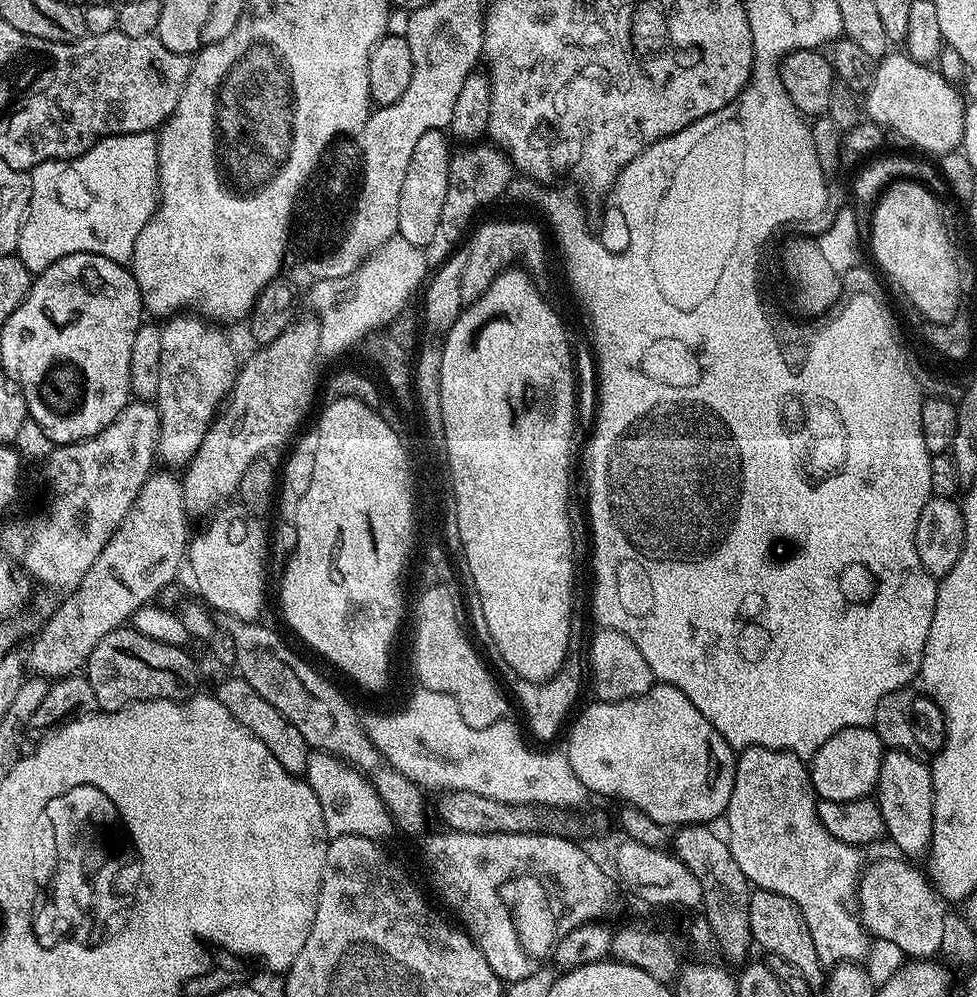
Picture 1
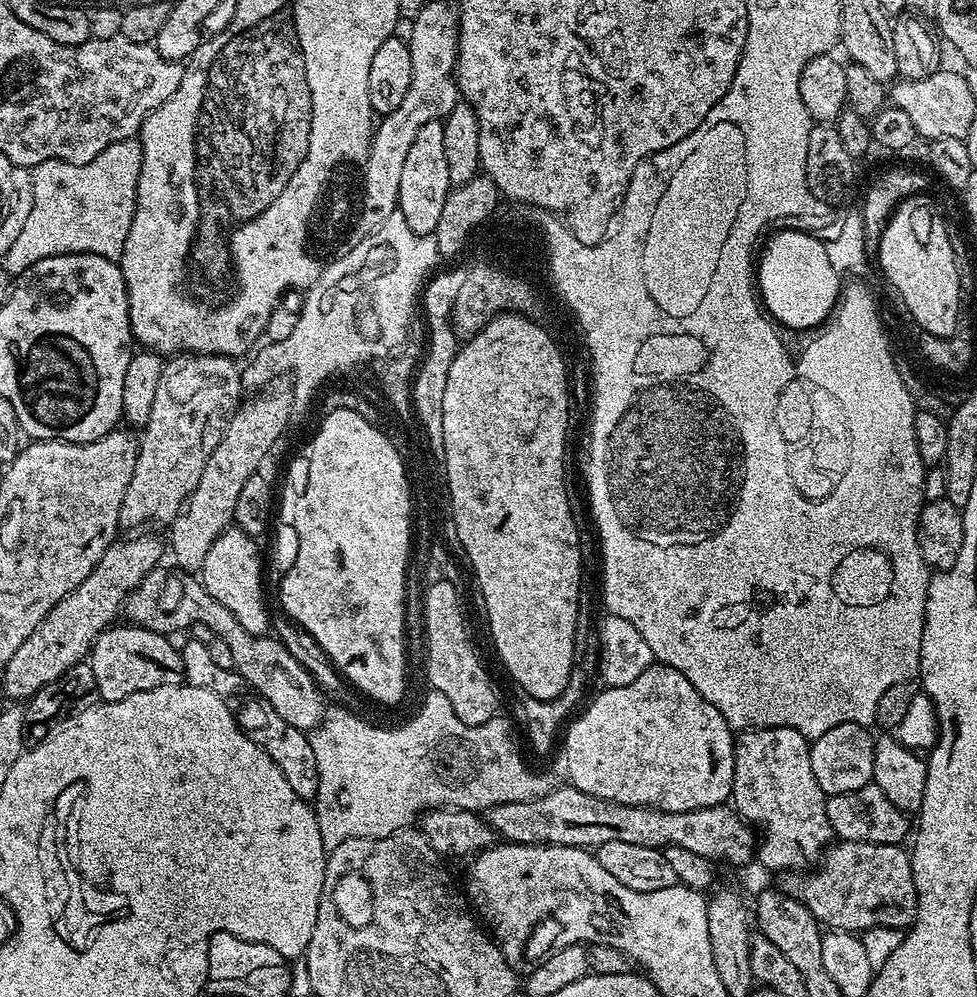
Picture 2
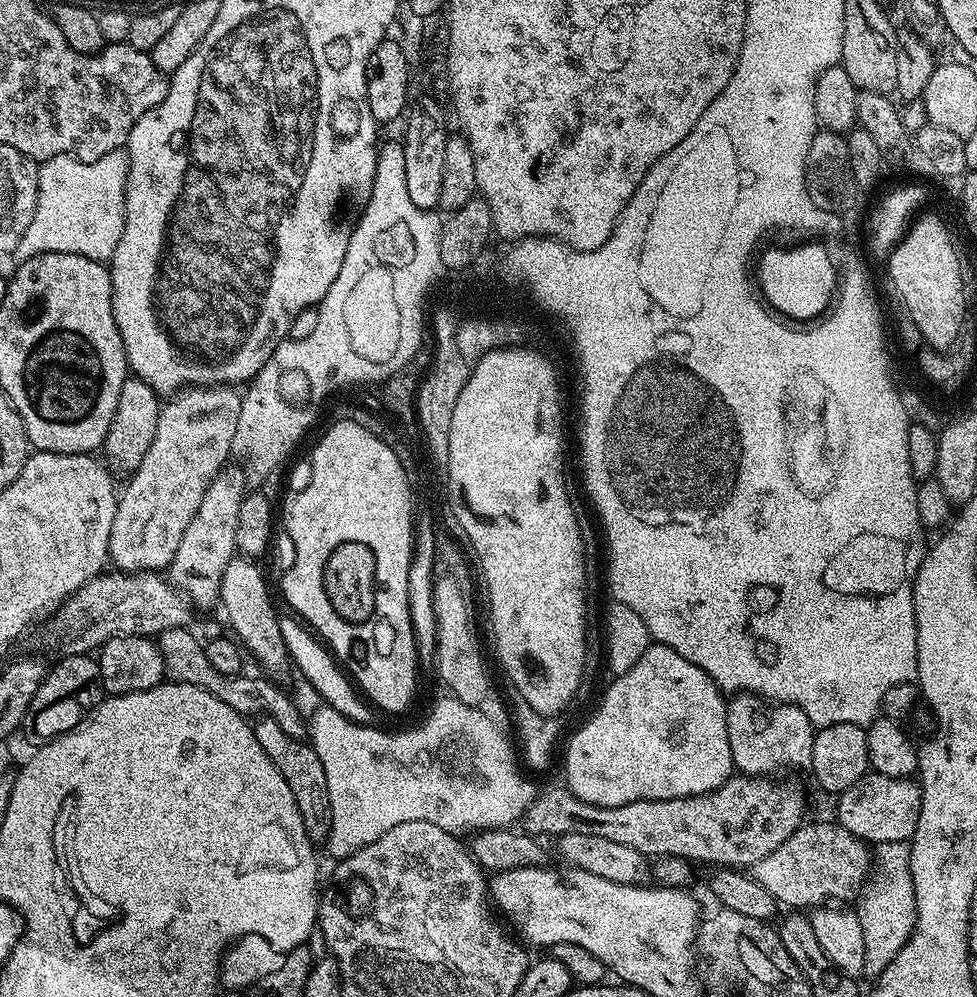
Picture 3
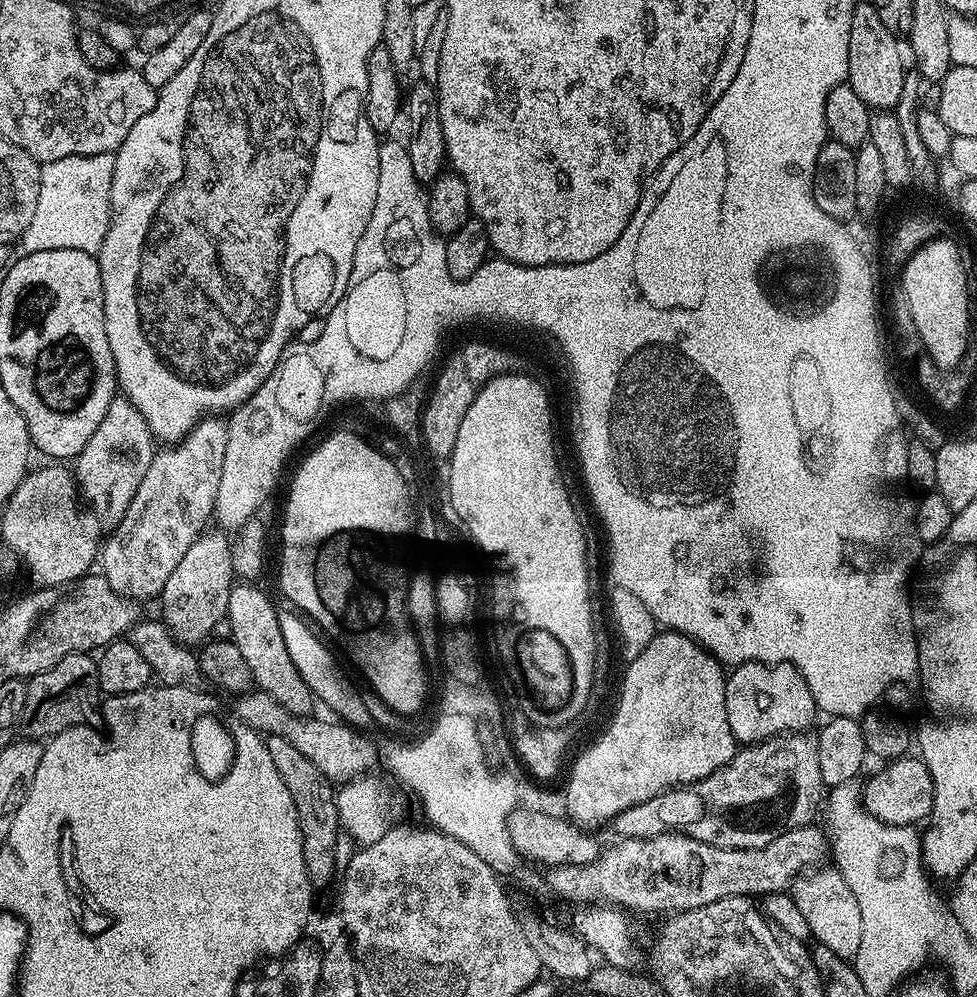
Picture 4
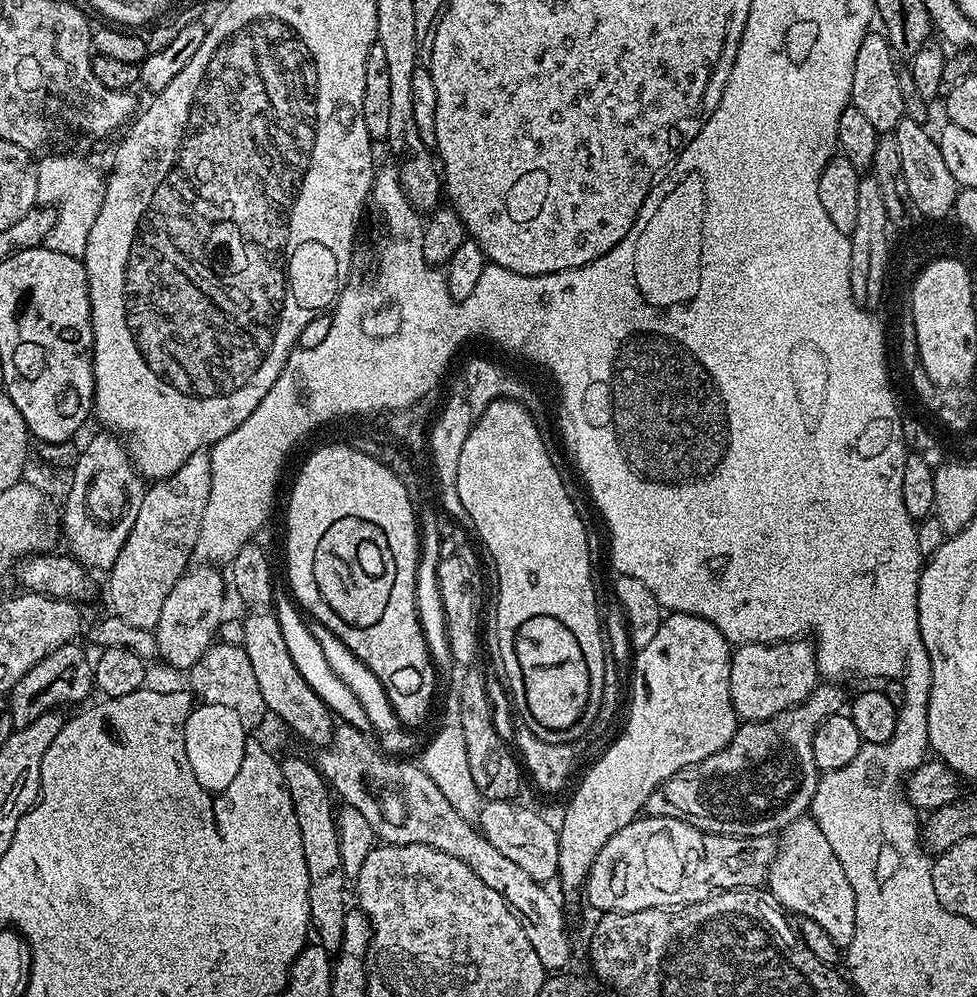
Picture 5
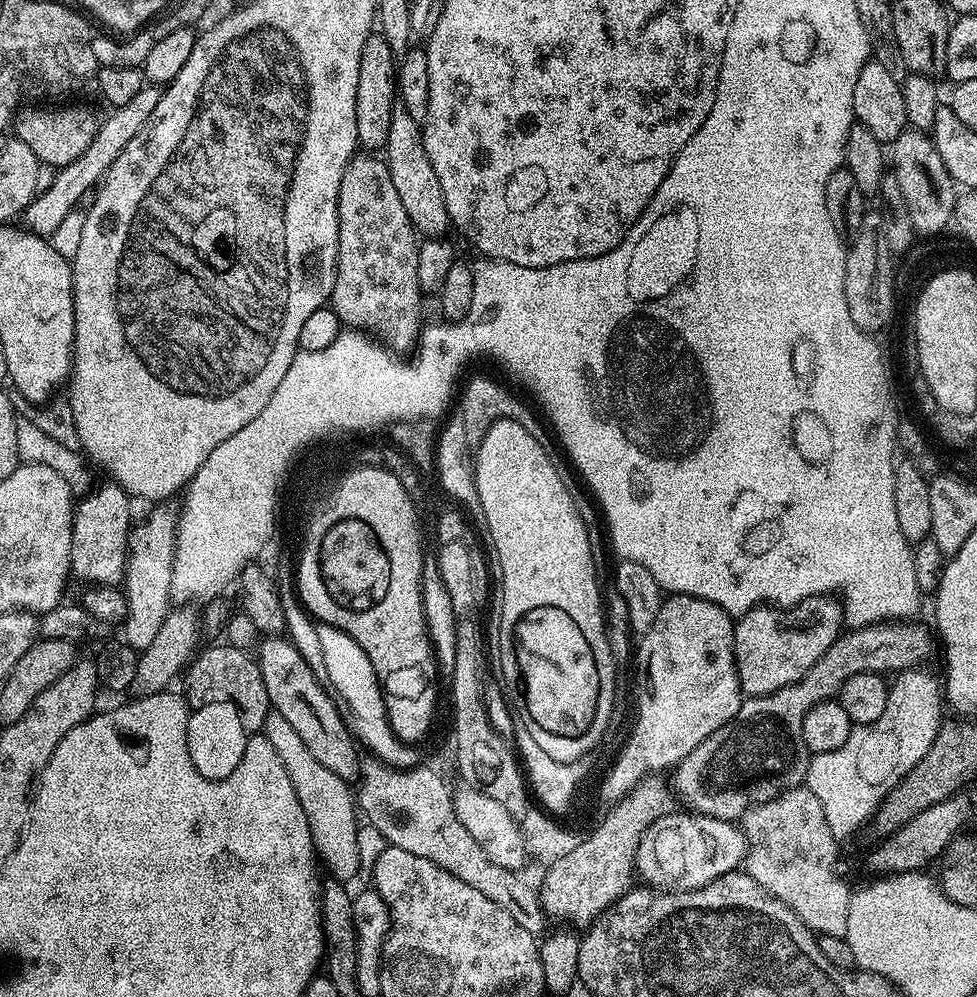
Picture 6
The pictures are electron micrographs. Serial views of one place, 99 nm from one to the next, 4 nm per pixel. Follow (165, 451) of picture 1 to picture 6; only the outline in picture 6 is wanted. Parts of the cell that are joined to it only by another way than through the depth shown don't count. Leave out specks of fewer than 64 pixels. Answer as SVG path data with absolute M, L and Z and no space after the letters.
M156 506L144 521L133 527L128 537L128 563L124 566L122 591L125 596L127 612L122 623L123 643L131 648L142 650L154 642L158 630L162 630L162 622L166 622L173 603L170 594L170 578L174 570L176 557L176 522L177 509Z

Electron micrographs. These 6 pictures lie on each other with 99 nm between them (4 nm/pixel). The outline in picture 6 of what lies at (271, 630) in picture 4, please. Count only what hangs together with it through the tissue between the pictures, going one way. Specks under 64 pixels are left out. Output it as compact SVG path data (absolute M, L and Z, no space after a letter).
M272 634L261 639L258 644L259 652L260 673L262 682L266 682L266 694L271 711L282 714L283 718L290 722L291 728L302 738L303 745L310 750L310 754L322 766L333 771L338 778L347 782L355 781L360 774L361 761L359 754L356 754L357 741L354 739L337 701L326 691L325 685L317 673L309 667L305 658L292 644L291 639L285 638L283 635Z

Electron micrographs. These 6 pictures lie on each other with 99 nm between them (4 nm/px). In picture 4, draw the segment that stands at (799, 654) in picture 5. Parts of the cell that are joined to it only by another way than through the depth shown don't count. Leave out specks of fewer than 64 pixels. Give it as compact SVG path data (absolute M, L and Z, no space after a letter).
M751 660L737 664L727 673L726 718L730 718L730 730L734 738L744 746L757 744L775 736L794 732L808 732L812 719L818 716L814 694L792 664Z

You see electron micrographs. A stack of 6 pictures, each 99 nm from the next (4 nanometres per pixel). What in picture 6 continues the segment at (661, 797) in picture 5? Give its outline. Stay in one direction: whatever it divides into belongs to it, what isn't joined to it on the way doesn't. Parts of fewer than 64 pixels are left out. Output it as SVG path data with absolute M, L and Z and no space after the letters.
M885 622L883 624L868 624L865 628L856 628L847 631L841 635L840 639L833 642L830 650L826 650L826 654L822 654L822 658L818 658L818 662L814 662L814 666L806 672L803 678L798 682L794 682L790 686L784 686L782 690L774 690L774 694L766 696L750 696L741 703L738 714L734 714L734 718L726 726L722 726L714 734L710 734L710 738L706 738L698 746L694 746L694 750L690 750L690 754L686 754L686 758L682 758L679 764L676 765L674 771L671 773L670 787L677 797L680 796L685 800L687 807L693 813L701 816L709 816L710 818L718 818L719 820L731 820L733 822L739 821L744 813L750 808L757 808L760 804L765 804L771 800L777 800L783 792L790 791L791 788L799 788L807 781L808 778L808 762L810 753L807 746L804 744L802 738L803 723L806 722L806 714L810 714L810 710L815 704L821 704L823 700L830 700L839 697L842 686L848 678L854 678L856 674L866 674L867 672L874 672L877 674L899 674L905 670L911 669L913 666L924 666L928 659L932 656L932 640L934 644L934 636L931 631L928 632L922 625L916 624L920 622Z

